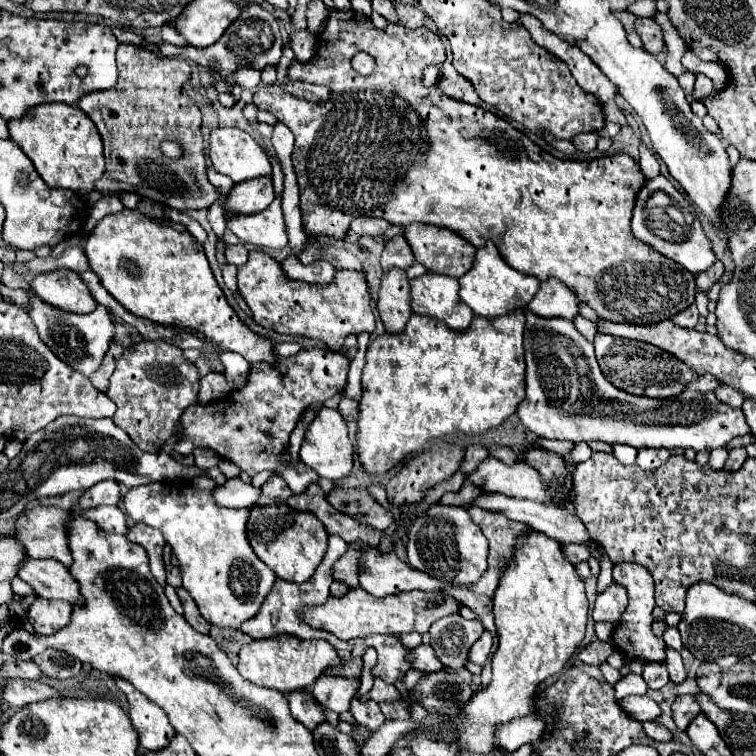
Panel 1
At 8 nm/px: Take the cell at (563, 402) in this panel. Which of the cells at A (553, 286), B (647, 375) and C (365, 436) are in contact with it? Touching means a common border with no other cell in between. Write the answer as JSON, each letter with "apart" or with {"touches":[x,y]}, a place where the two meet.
{"A":{"touches":[547,317]},"B":{"touches":[623,389]},"C":{"touches":[524,361]}}

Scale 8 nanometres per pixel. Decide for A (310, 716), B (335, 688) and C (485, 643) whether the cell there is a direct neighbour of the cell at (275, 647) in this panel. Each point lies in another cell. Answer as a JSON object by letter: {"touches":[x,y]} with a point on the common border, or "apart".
{"A":{"touches":[297,689]},"B":{"touches":[316,679]},"C":"apart"}

